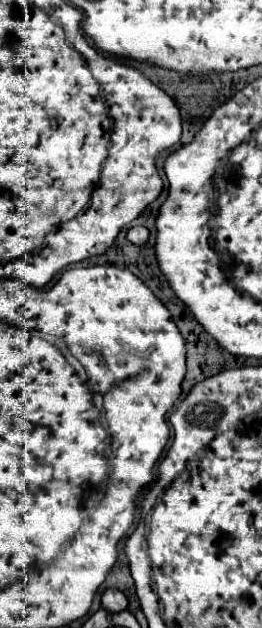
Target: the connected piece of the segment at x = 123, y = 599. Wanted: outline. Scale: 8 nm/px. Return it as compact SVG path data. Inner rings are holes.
M105 590L103 596L101 596L101 602L103 602L103 608L109 610L109 612L121 612L129 604L127 596L119 590Z

